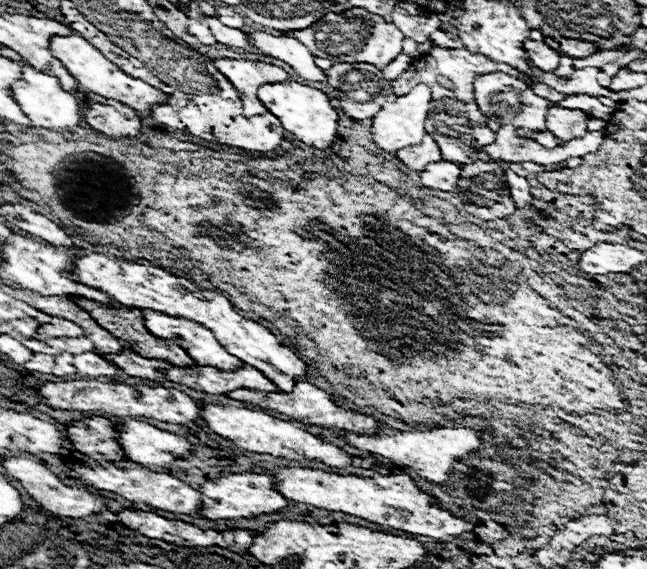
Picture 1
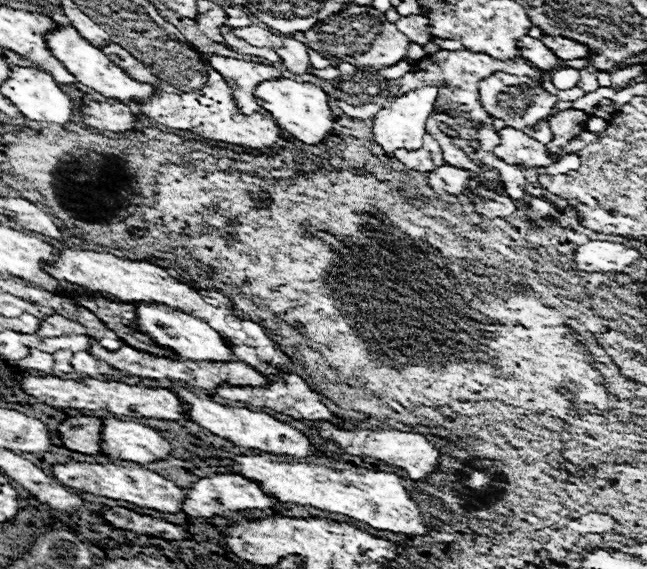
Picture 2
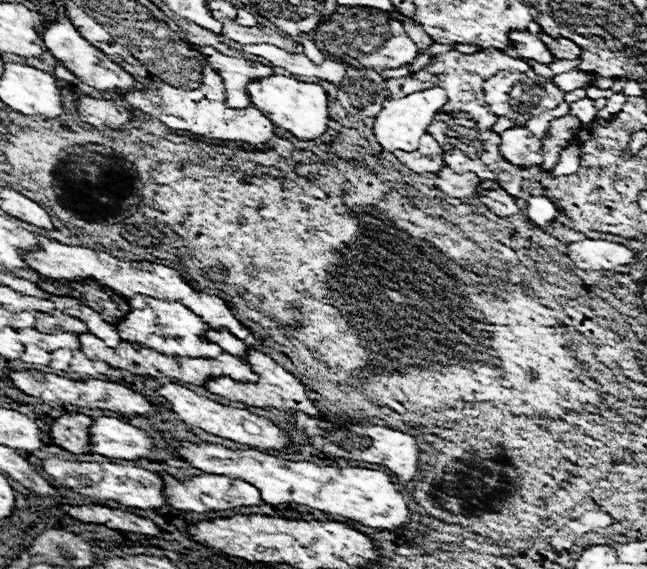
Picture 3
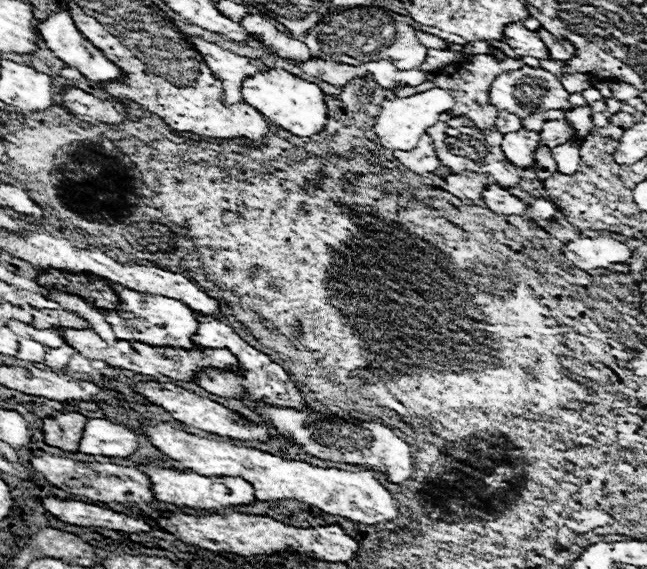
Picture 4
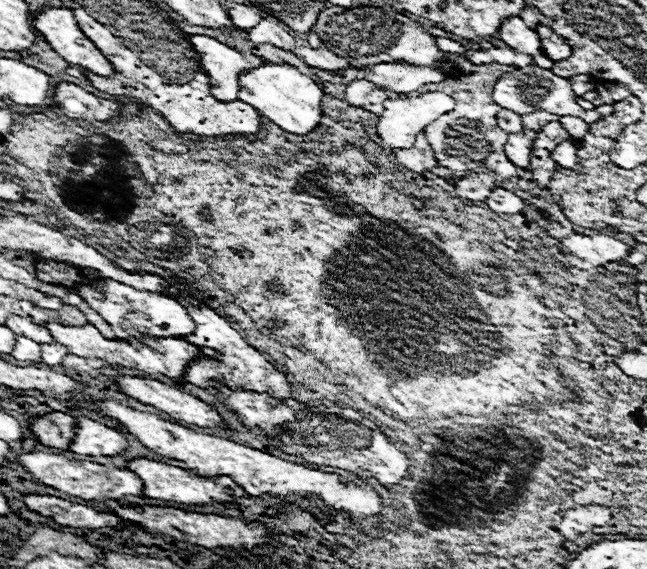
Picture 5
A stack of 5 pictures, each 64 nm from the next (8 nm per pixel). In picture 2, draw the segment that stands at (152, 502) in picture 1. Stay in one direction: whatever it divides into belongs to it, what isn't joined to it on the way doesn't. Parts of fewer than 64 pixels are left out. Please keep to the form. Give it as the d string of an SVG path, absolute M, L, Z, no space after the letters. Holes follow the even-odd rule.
M68 462L68 464L52 464L52 472L54 478L74 490L80 492L88 492L94 496L104 496L104 498L112 498L112 500L124 500L130 504L136 504L140 508L152 508L158 512L180 512L180 504L184 502L184 488L178 488L174 482L170 482L168 478L146 470L142 466L136 468L124 468L124 466L116 466L112 462L108 464L88 464L88 462Z

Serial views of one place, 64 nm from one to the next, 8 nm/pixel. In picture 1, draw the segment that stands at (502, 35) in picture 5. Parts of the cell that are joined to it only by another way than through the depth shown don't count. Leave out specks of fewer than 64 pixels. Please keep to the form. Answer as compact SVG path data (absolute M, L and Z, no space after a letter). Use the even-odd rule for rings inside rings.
M524 40L524 50L526 50L528 60L530 60L536 68L540 68L540 70L544 70L544 72L554 72L554 70L558 68L558 58L560 58L560 56L558 56L552 48L548 48L544 42Z

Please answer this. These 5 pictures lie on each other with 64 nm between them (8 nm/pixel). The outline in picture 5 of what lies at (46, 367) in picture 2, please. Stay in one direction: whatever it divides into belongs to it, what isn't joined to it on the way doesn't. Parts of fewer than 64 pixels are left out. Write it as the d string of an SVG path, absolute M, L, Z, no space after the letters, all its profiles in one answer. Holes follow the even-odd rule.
M18 336L18 338L16 338L12 356L14 356L16 360L42 362L42 356L40 356L40 344L34 342L34 340L30 340L30 338L24 338L24 336Z

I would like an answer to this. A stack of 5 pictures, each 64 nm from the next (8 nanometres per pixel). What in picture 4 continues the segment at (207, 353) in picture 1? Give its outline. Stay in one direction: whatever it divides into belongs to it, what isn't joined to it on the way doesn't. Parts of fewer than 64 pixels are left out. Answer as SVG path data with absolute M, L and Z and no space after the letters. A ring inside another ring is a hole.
M110 284L110 288L120 298L118 310L104 310L98 308L102 316L106 316L108 324L112 324L112 330L118 340L138 340L152 346L164 346L164 344L176 344L180 348L198 348L192 344L192 334L196 334L198 322L194 318L194 312L180 300L166 298L166 296L152 296L144 292L136 292L130 288L124 288L120 284Z

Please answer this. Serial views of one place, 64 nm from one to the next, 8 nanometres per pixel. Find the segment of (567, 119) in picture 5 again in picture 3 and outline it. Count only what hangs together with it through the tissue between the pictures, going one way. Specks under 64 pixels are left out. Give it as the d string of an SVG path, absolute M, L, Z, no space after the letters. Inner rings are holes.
M584 98L580 102L570 104L570 114L576 116L582 122L582 130L590 130L592 128L592 120L596 116L596 108L592 104L594 104L594 100L590 100L590 98Z

